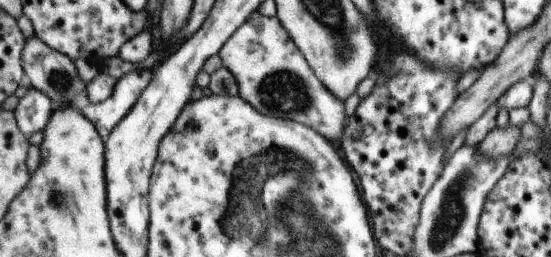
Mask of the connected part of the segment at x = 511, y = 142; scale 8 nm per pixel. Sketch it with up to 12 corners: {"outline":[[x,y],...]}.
{"outline":[[494,128],[478,144],[486,158],[510,154],[522,140],[522,128]]}

